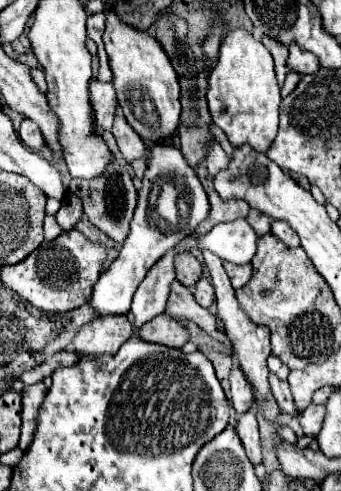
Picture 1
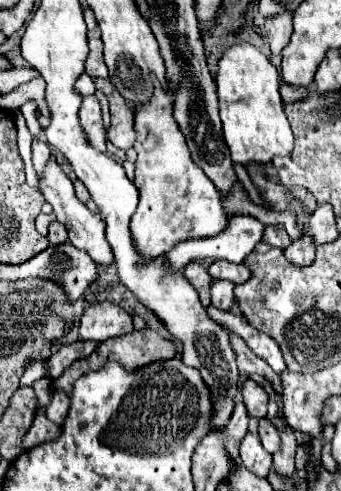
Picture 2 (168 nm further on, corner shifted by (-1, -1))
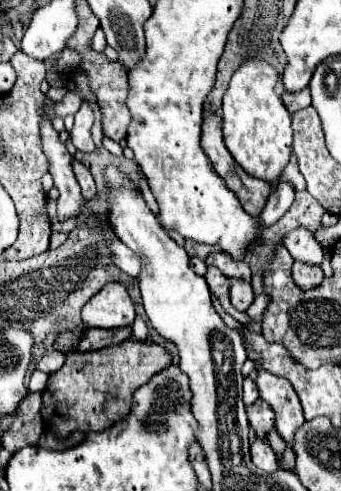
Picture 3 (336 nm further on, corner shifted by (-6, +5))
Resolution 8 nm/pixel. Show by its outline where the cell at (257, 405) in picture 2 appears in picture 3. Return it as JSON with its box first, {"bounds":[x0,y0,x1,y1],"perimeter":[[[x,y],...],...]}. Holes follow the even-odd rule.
{"bounds":[256,368,306,446],"perimeter":[[[258,368],[256,386],[260,392],[260,398],[272,406],[276,412],[276,430],[282,436],[282,440],[292,446],[296,430],[306,422],[302,414],[302,406],[298,402],[298,396],[294,394],[292,386],[284,382],[284,378],[270,374],[264,368]]]}

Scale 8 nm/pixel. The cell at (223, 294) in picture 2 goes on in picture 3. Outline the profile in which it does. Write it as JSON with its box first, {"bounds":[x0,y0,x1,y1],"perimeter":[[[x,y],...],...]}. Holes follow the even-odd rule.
{"bounds":[230,280,254,312],"perimeter":[[[234,280],[232,286],[230,286],[230,300],[232,300],[232,306],[236,310],[244,312],[252,304],[252,300],[254,300],[254,292],[252,292],[250,282]]]}

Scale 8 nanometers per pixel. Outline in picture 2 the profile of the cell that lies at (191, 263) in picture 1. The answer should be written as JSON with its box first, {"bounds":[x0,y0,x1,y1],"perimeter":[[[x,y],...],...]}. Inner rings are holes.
{"bounds":[183,262,213,308],"perimeter":[[[189,262],[183,270],[183,274],[187,276],[187,280],[197,288],[199,296],[201,296],[201,304],[207,308],[211,304],[211,296],[209,296],[209,288],[213,284],[213,278],[209,276],[209,272],[197,264],[197,262]]]}

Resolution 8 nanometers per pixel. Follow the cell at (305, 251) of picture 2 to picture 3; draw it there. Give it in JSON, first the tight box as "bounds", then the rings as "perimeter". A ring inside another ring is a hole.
{"bounds":[292,262,324,288],"perimeter":[[[294,262],[292,266],[292,278],[300,288],[314,288],[322,282],[324,274],[318,264],[306,264],[306,262]]]}

